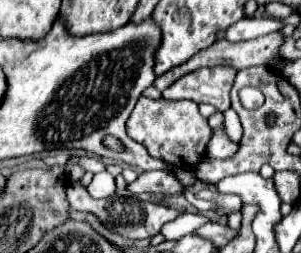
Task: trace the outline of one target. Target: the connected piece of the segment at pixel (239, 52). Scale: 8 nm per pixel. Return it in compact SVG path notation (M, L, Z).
M271 32L271 34L267 34L267 36L259 36L259 38L253 38L253 40L247 40L247 42L229 42L229 40L219 40L219 42L215 42L215 44L211 44L209 48L205 48L205 50L201 50L201 52L197 52L193 58L189 58L185 64L181 64L181 66L177 66L177 68L173 68L173 70L169 70L169 72L165 72L165 74L161 74L161 76L157 76L155 78L155 82L153 82L153 86L159 90L159 92L163 92L167 86L171 86L177 78L181 78L181 76L185 76L185 74L189 74L189 72L195 72L195 70L199 70L199 68L211 68L211 66L231 66L231 68L235 68L235 70L243 70L243 68L249 68L249 66L265 66L265 64L269 64L269 62L277 62L277 60L281 60L281 46L283 46L283 42L285 42L285 38L283 38L283 34L281 32Z

